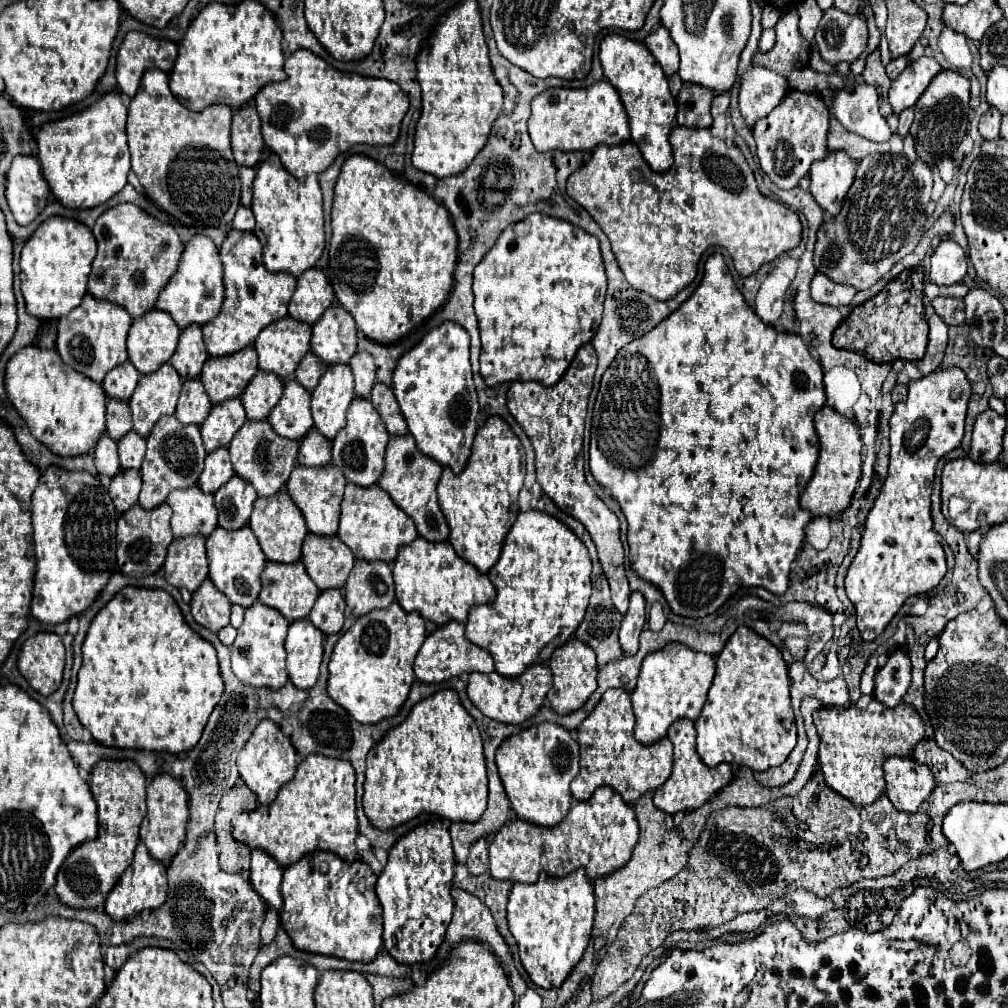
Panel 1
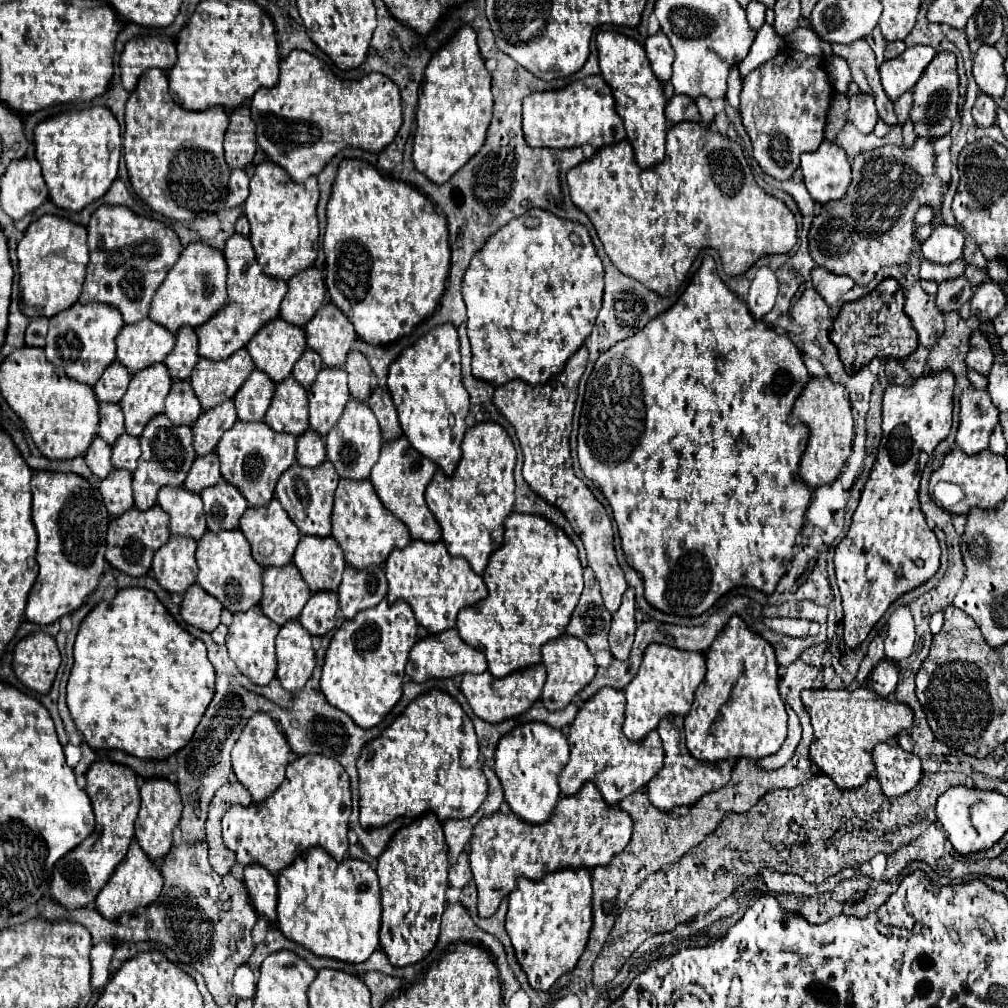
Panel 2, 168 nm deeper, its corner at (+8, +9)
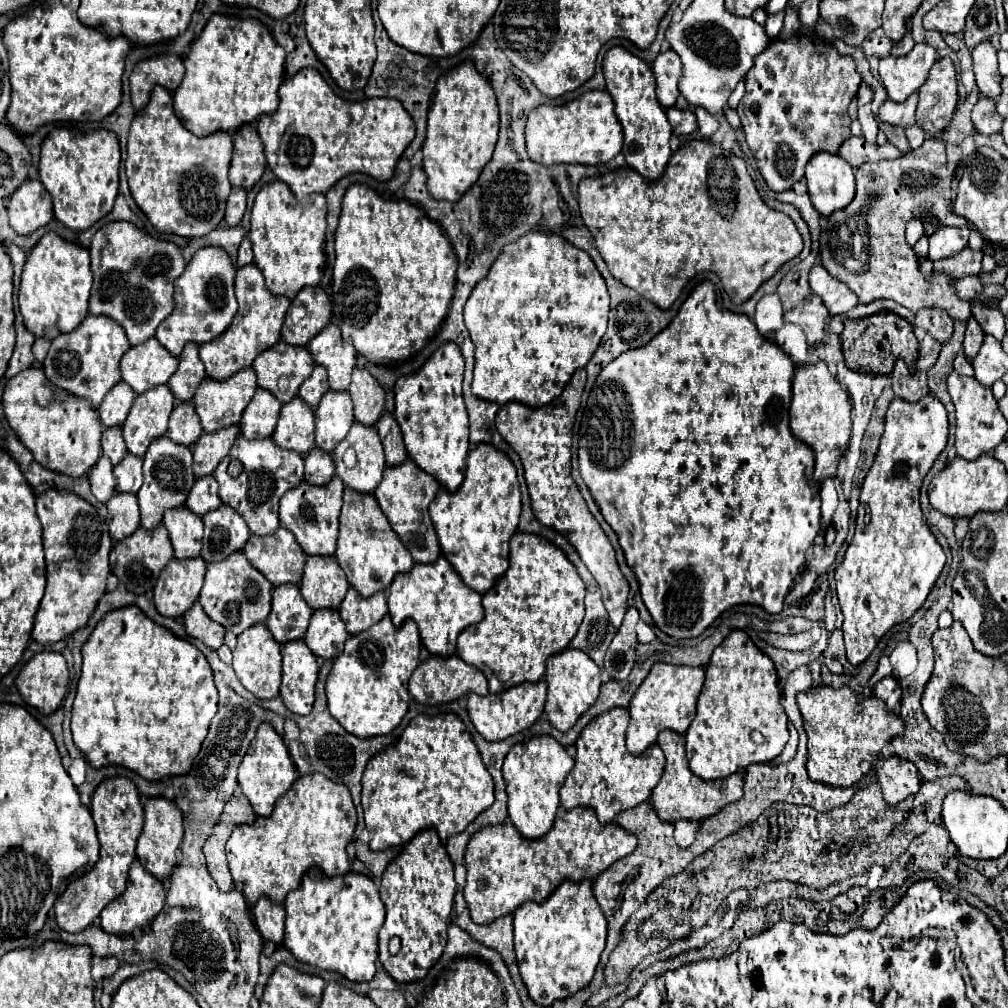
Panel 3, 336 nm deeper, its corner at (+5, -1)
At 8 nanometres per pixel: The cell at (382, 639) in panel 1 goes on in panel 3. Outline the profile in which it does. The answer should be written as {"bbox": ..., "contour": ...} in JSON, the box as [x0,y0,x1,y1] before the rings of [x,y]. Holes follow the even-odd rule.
{"bbox":[326,615,420,737],"contour":[[[388,615],[368,631],[346,641],[342,655],[334,661],[326,679],[326,697],[332,717],[352,735],[376,737],[396,729],[408,711],[408,679],[420,663],[420,635],[412,621],[396,629]]]}

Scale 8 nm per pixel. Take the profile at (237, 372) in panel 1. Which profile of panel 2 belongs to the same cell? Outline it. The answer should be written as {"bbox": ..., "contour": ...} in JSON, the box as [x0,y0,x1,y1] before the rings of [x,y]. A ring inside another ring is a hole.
{"bbox":[191,349,255,411],"contour":[[[239,349],[221,361],[209,361],[207,357],[201,357],[193,369],[191,387],[201,407],[207,411],[225,399],[233,399],[253,369],[255,365],[247,349]]]}

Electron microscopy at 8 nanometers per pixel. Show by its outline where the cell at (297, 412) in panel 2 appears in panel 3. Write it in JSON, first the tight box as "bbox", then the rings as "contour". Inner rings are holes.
{"bbox":[272,397,314,455],"contour":[[[300,397],[282,405],[272,439],[278,447],[306,455],[314,447],[314,411]]]}

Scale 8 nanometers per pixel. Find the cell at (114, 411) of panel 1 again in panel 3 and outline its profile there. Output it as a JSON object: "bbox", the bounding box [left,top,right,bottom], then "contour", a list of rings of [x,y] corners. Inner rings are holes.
{"bbox":[102,427,126,465],"contour":[[[106,427],[102,433],[102,453],[110,459],[112,465],[118,465],[126,455],[126,443],[120,427]]]}

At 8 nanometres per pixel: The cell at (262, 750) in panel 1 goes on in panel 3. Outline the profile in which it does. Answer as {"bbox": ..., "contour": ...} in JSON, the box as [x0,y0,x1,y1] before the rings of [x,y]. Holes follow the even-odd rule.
{"bbox":[238,723,294,817],"contour":[[[262,723],[258,727],[258,733],[254,741],[250,743],[250,749],[246,751],[240,769],[238,769],[238,783],[242,787],[242,793],[248,797],[250,805],[254,807],[256,815],[268,817],[274,809],[274,803],[292,787],[294,779],[294,761],[290,759],[290,753],[282,741],[282,737],[274,731],[272,725]]]}

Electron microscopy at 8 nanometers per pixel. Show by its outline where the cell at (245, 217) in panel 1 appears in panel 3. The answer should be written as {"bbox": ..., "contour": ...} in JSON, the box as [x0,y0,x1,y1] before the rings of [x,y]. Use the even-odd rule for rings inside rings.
{"bbox":[236,237,254,269],"contour":[[[246,237],[244,243],[242,243],[240,249],[238,249],[238,263],[236,263],[236,267],[240,269],[240,267],[252,263],[252,257],[254,257],[254,255],[252,255],[252,243],[250,243],[250,239]]]}

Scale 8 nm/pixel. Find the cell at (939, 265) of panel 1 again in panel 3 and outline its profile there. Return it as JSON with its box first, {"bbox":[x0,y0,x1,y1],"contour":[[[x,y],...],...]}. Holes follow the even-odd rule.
{"bbox":[928,227,968,261],"contour":[[[940,227],[932,237],[930,237],[930,253],[928,257],[938,261],[944,259],[952,253],[962,251],[968,245],[968,227]]]}

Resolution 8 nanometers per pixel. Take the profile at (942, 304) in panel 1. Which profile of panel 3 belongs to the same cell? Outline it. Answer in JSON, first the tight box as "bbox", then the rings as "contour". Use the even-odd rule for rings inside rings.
{"bbox":[956,277,982,301],"contour":[[[962,277],[956,281],[956,291],[958,291],[958,297],[964,299],[964,301],[972,301],[976,299],[980,293],[982,293],[982,281],[980,277]]]}

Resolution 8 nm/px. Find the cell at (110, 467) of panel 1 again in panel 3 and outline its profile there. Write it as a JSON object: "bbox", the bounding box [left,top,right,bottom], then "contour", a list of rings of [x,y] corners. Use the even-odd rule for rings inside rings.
{"bbox":[88,457,116,503],"contour":[[[100,457],[100,461],[88,473],[88,479],[92,485],[92,493],[100,503],[106,503],[116,493],[116,477],[108,457]]]}

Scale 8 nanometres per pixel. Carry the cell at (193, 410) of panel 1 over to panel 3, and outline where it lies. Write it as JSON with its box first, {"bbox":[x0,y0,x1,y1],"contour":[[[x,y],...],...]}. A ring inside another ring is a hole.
{"bbox":[168,403,202,445],"contour":[[[178,403],[170,415],[170,427],[168,427],[168,439],[180,445],[194,445],[196,439],[202,435],[200,419],[194,411],[192,403]]]}

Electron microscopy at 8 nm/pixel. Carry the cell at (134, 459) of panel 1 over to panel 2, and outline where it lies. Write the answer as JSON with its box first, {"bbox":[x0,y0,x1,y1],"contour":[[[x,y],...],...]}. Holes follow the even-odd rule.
{"bbox":[111,433,141,471],"contour":[[[123,433],[113,443],[113,459],[111,461],[113,461],[115,469],[135,471],[139,457],[141,457],[141,449],[139,449],[139,439],[137,437],[129,437],[127,433]]]}

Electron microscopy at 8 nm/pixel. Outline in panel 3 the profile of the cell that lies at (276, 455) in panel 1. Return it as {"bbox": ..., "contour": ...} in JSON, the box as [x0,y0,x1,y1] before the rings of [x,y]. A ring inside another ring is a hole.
{"bbox":[214,435,304,537],"contour":[[[238,435],[228,457],[224,457],[220,461],[220,465],[216,467],[214,477],[220,485],[222,503],[232,507],[236,513],[240,513],[244,517],[252,535],[264,537],[264,535],[274,535],[274,531],[280,527],[280,519],[278,519],[280,497],[304,481],[304,459],[294,451],[278,447],[272,439],[250,441],[242,435]],[[232,459],[238,459],[244,465],[244,469],[238,477],[230,477],[226,473]]]}

